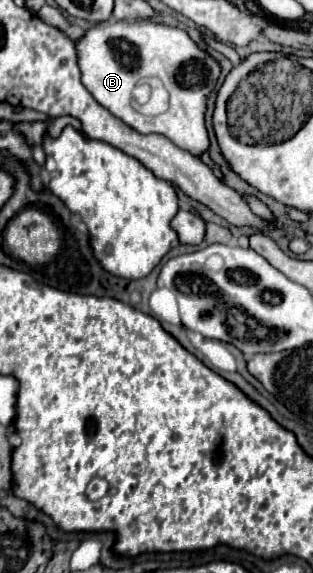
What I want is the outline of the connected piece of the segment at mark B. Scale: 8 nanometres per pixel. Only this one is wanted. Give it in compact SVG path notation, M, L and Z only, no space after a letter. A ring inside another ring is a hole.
M146 19L146 21L108 21L108 23L96 25L94 29L88 29L84 39L78 41L76 47L78 47L78 55L80 55L80 71L82 71L84 87L114 117L118 117L120 121L124 121L130 129L134 129L138 133L164 135L174 145L190 151L192 155L200 155L202 151L208 149L208 133L206 133L206 127L204 127L206 97L216 91L216 83L218 83L218 77L220 77L220 67L206 51L202 51L188 37L186 31L166 27L166 25L150 21L150 19ZM150 77L158 77L164 83L166 91L170 91L168 111L160 113L160 115L154 115L154 117L142 115L134 107L134 101L138 97L138 83L144 81L144 79L150 79Z

